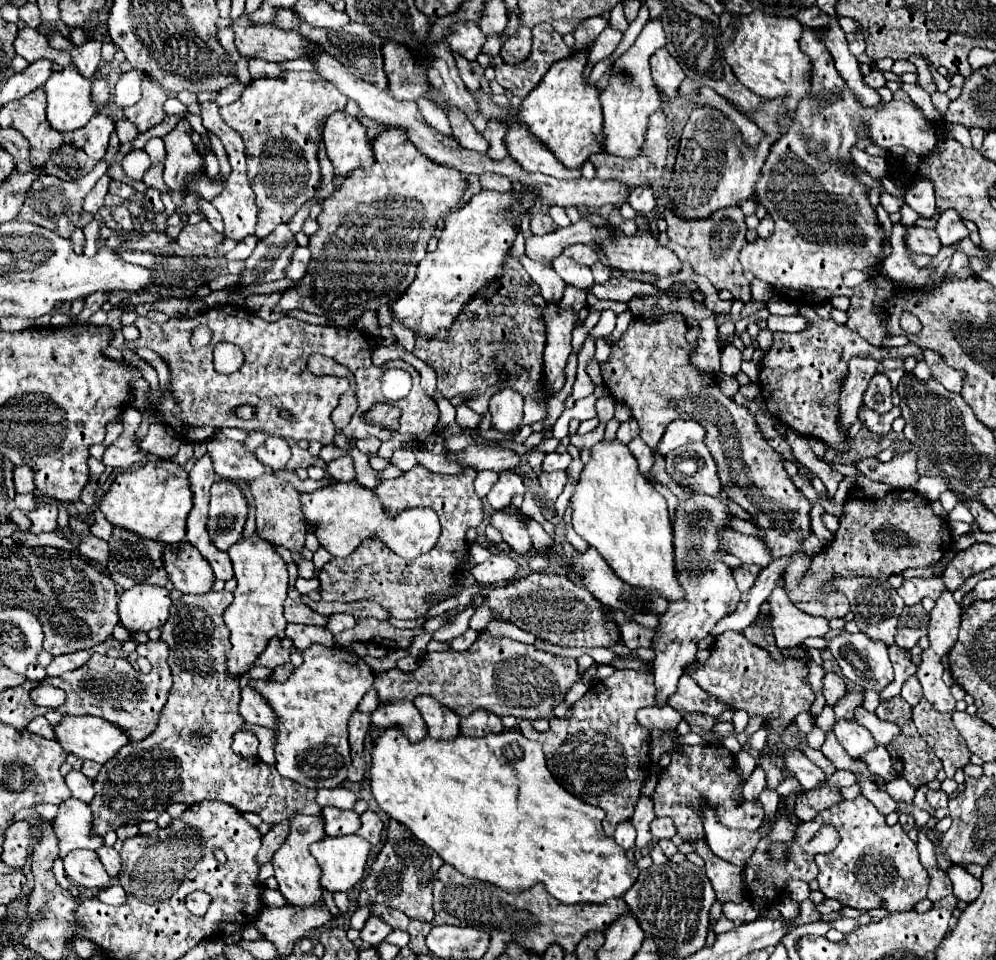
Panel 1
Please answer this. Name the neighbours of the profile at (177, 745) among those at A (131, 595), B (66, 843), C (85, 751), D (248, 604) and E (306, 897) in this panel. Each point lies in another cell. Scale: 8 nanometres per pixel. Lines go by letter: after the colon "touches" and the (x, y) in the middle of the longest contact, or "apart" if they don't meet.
A: touches (168, 615)
B: touches (91, 822)
C: touches (115, 753)
D: touches (226, 662)
E: touches (304, 814)

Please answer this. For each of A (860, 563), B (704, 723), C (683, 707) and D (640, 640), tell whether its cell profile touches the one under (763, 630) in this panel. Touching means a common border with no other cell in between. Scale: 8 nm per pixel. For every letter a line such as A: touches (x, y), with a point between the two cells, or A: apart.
A: apart
B: apart
C: apart
D: apart

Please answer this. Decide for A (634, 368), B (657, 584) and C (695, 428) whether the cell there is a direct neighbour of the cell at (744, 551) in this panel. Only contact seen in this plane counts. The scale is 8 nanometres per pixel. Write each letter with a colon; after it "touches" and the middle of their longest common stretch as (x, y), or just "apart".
A: touches (768, 549)
B: apart
C: apart

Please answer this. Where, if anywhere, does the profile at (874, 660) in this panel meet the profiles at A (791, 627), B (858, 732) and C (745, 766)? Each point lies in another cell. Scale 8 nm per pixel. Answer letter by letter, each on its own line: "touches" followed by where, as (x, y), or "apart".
A: touches (811, 636)
B: apart
C: apart

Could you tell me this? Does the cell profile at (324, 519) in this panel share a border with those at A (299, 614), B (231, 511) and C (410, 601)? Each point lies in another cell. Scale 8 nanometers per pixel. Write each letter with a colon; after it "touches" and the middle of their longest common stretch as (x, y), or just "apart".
A: apart
B: apart
C: touches (395, 515)

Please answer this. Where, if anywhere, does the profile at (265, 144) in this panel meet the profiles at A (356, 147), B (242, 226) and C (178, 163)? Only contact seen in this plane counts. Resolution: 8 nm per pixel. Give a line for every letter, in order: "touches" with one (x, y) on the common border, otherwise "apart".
A: touches (326, 120)
B: touches (246, 165)
C: apart

